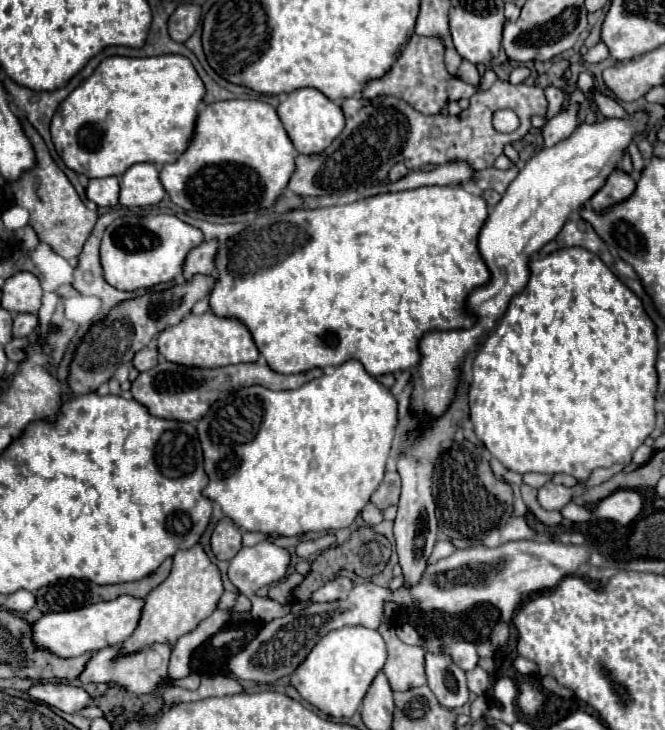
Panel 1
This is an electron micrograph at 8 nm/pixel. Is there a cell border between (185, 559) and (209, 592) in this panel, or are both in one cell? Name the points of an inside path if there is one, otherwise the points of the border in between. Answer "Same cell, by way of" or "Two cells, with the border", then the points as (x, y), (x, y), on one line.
Same cell, by way of (199, 574)

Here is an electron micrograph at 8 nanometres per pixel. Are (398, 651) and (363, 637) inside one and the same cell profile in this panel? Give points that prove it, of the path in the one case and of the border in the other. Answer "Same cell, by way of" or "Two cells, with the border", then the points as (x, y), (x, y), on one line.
Two cells, with the border (377, 629), (377, 631), (382, 635), (382, 638), (384, 638), (387, 646), (387, 660), (383, 671)

